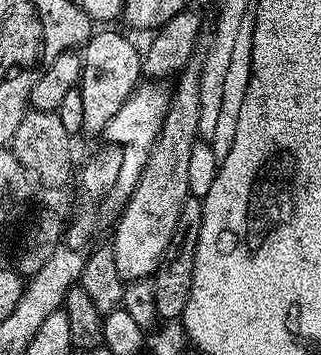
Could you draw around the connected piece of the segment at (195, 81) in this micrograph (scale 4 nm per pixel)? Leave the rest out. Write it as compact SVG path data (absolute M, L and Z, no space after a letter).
M186 64L180 69L177 78L177 93L172 93L163 126L149 152L137 189L122 208L112 233L111 247L115 254L115 266L119 266L119 274L126 282L144 280L156 273L161 257L165 255L165 248L177 232L181 205L191 192L191 169L195 151L193 139L199 136L201 127L201 64Z

